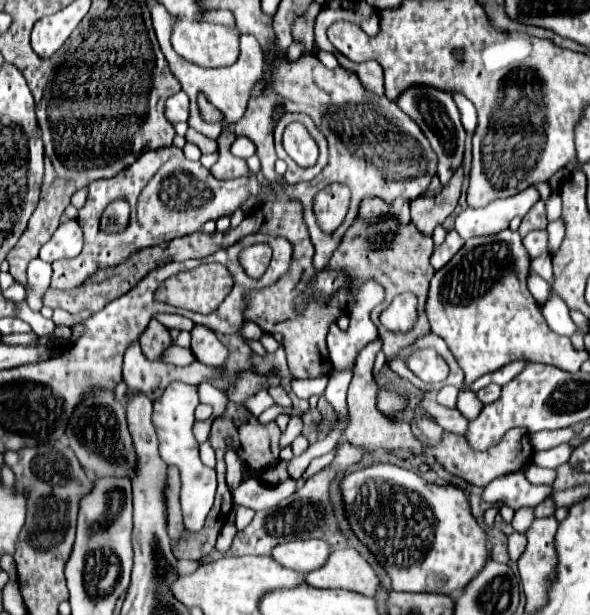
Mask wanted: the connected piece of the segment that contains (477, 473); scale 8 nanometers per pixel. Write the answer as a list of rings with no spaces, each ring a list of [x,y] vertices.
[[[516,428],[508,430],[504,434],[504,438],[496,446],[490,446],[488,450],[472,450],[472,446],[468,446],[468,440],[464,436],[446,432],[446,470],[454,476],[464,478],[466,482],[470,482],[474,486],[484,488],[494,478],[520,470],[522,466],[526,466],[532,460],[532,454],[534,452],[532,452],[526,430],[516,430]]]

